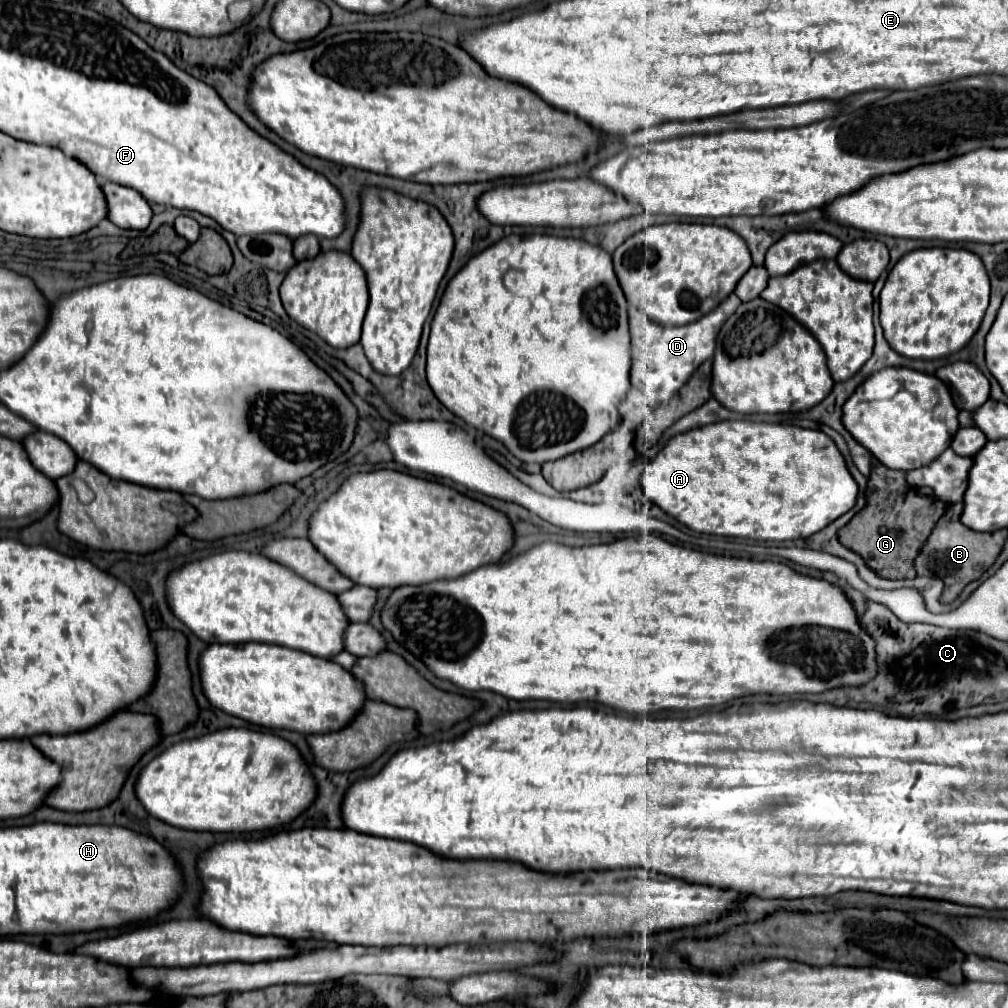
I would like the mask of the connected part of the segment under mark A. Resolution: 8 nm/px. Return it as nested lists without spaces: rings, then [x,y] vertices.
[[[724,420],[676,434],[656,458],[648,462],[642,474],[642,486],[656,506],[694,532],[764,542],[808,538],[820,532],[848,512],[858,494],[858,486],[852,480],[842,454],[826,434],[786,424],[748,420]]]

